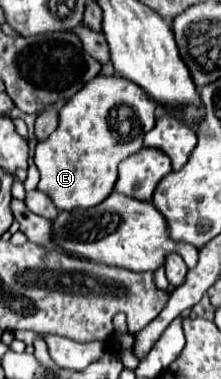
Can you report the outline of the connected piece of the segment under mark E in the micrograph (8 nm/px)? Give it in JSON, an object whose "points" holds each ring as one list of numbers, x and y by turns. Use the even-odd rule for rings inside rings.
{"points":[[96,76,78,90,60,110,60,126,36,146,34,162,40,172,38,190,44,192,58,210,92,208,106,200,118,180,116,166,142,148,144,134,152,130,156,106,140,86,126,78],[124,106,124,112,118,112],[118,124,118,132,114,130]]}

